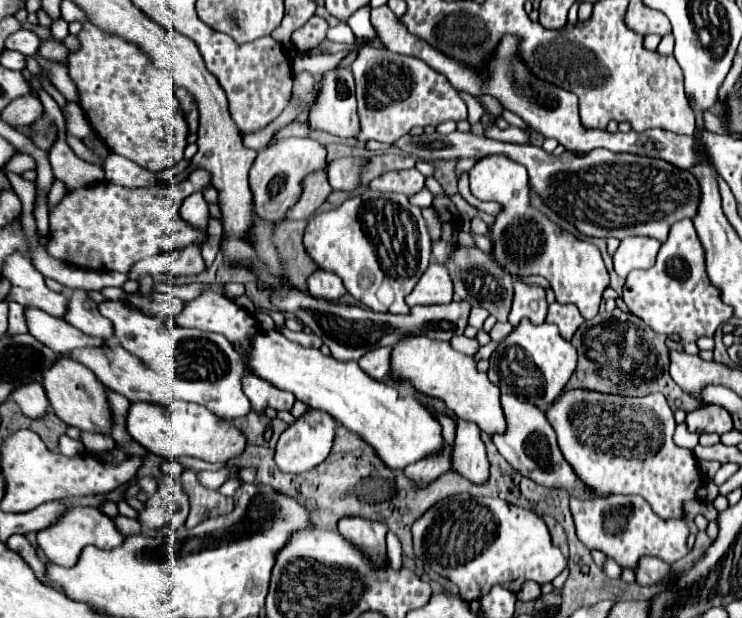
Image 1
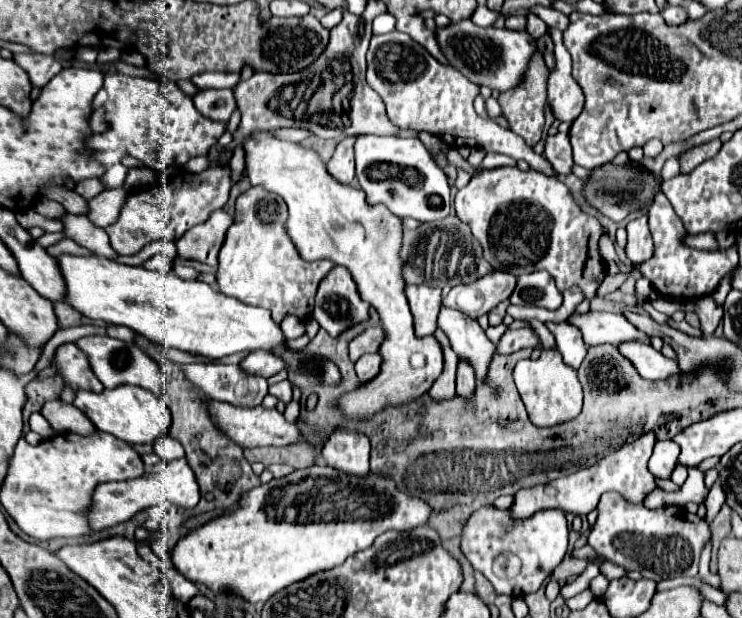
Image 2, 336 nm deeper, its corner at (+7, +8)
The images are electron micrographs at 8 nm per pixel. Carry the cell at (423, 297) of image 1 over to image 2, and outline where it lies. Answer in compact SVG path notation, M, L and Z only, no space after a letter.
M425 284L421 286L407 286L405 288L407 302L413 312L413 324L417 338L431 336L437 330L437 314L441 308L441 290L429 288Z

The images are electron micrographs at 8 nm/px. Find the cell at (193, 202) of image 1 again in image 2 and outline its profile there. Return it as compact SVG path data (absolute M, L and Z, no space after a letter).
M225 210L213 212L207 222L193 226L177 240L179 256L203 262L207 266L217 266L217 254L223 246L225 232L231 224L233 216L229 216Z

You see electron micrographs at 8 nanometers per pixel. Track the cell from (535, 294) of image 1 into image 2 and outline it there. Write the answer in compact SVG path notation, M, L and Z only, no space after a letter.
M545 270L519 276L515 292L511 294L511 304L541 306L547 310L557 310L561 302L563 302L563 296L557 290L555 280Z

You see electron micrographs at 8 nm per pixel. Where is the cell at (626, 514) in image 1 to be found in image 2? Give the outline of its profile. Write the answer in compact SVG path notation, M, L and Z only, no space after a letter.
M605 492L597 506L599 518L589 534L589 544L607 560L629 570L637 570L643 578L661 582L675 576L697 576L699 554L709 538L705 520L679 506L649 510L643 504L629 504L617 492Z

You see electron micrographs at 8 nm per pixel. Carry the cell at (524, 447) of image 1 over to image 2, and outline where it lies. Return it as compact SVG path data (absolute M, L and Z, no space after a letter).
M445 306L441 308L441 314L439 314L439 328L447 334L451 348L461 358L465 356L471 362L477 374L477 382L481 384L485 380L489 362L495 354L495 346L485 336L485 330L479 326L477 320Z

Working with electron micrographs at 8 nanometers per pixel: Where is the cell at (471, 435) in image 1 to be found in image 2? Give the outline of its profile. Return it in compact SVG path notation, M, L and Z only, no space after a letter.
M459 360L459 368L457 368L457 394L459 396L473 396L477 382L475 382L475 372L473 366L467 360Z

